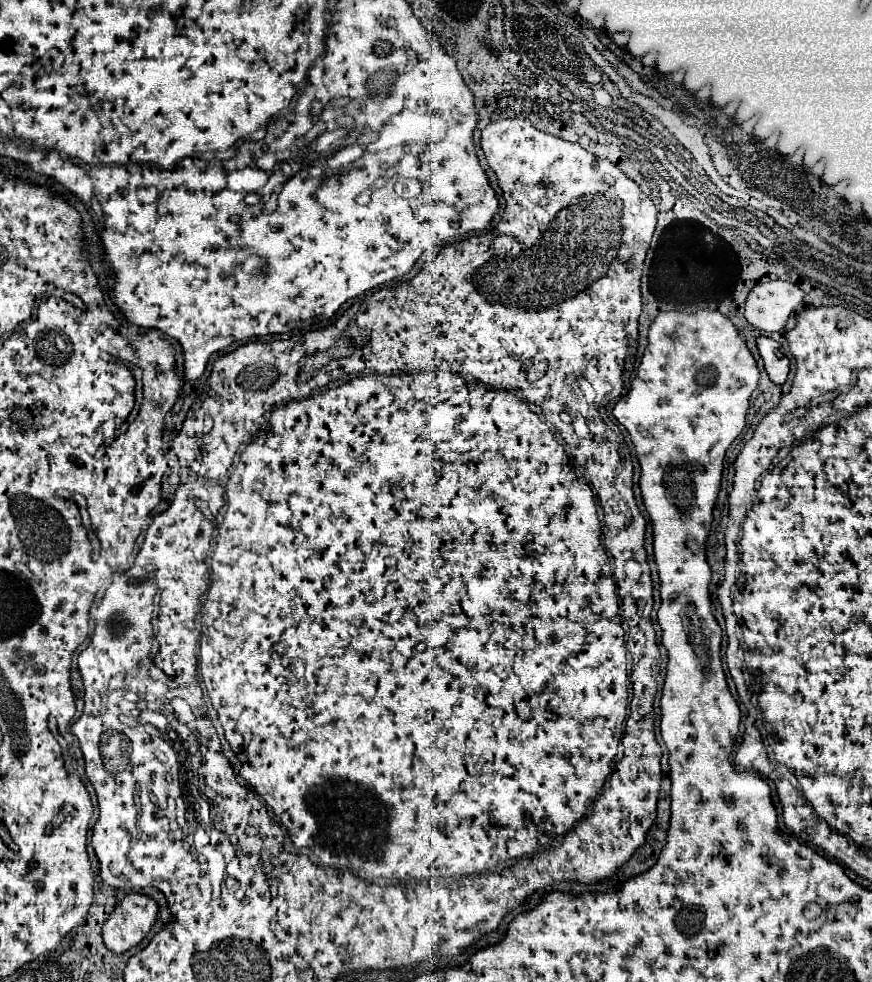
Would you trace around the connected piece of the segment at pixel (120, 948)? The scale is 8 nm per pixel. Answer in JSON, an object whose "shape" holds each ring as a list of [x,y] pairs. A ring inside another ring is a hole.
{"shape":[[[144,894],[124,896],[102,926],[104,946],[122,954],[144,940],[158,916],[158,904]]]}

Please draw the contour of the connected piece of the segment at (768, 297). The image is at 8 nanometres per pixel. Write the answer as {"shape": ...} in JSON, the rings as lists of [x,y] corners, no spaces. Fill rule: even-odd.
{"shape":[[[784,280],[756,284],[744,306],[744,316],[750,326],[770,334],[784,330],[788,316],[802,304],[804,292]]]}

